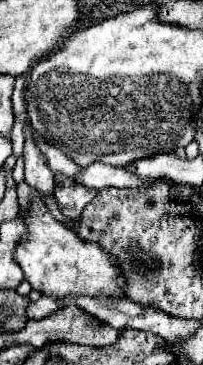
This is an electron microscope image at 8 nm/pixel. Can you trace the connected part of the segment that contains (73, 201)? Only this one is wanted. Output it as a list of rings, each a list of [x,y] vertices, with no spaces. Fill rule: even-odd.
[[[54,175],[54,179],[56,179],[54,197],[58,199],[62,215],[68,219],[76,219],[82,213],[82,209],[94,199],[96,189],[86,189],[82,185],[74,185],[72,181],[66,181],[62,185],[62,175]]]

